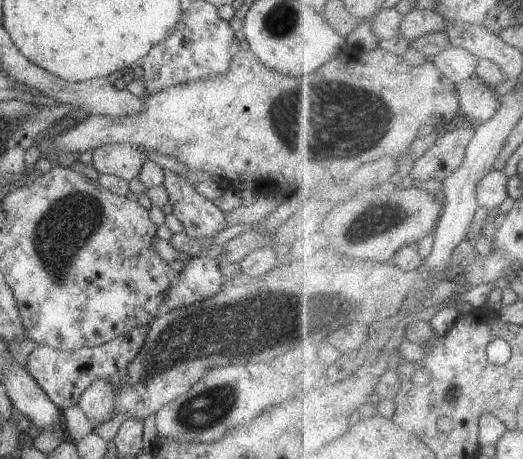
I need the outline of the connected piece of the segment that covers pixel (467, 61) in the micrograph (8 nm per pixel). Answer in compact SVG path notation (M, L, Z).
M452 45L435 57L438 67L456 84L478 76L481 58L468 48Z

